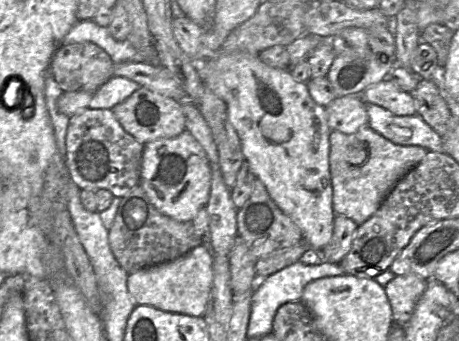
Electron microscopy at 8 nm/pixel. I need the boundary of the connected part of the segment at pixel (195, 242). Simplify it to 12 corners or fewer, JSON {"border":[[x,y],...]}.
{"border":[[139,186],[108,237],[128,274],[202,245],[193,222],[161,213]]}

